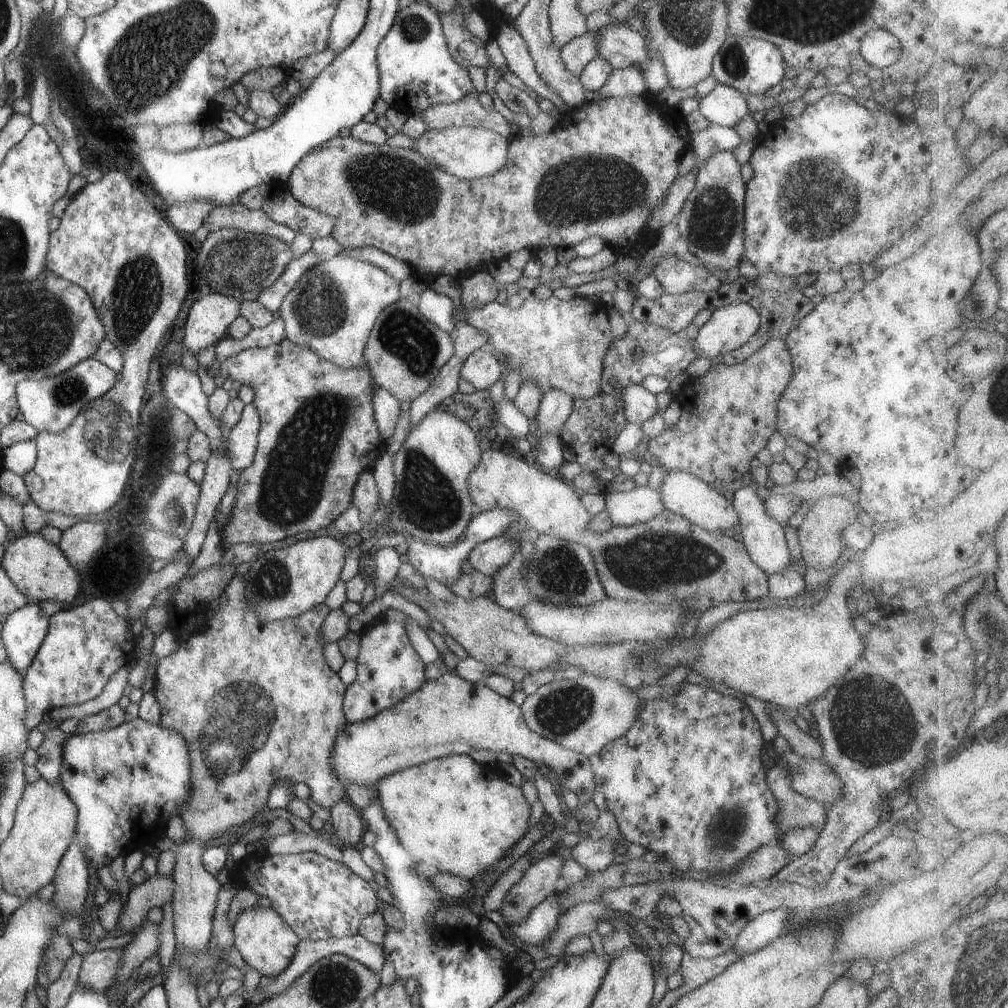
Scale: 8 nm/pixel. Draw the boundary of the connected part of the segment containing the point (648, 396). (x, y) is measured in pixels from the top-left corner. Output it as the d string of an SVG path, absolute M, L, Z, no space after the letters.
M641 384L625 386L621 407L627 422L641 424L653 416L658 410L656 395L646 390Z

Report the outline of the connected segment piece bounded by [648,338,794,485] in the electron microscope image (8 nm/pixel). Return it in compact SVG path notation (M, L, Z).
M773 338L741 363L717 363L712 365L704 376L690 376L681 386L677 396L681 404L679 422L666 426L655 438L649 438L648 452L657 456L660 466L664 469L691 474L711 485L714 485L715 480L721 480L726 485L740 479L750 472L750 462L760 450L766 448L770 436L777 431L778 399L788 386L793 370L794 365L787 344L782 339Z

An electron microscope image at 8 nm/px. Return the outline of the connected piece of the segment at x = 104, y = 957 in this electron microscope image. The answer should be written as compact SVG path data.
M94 950L83 955L77 986L104 993L117 973L121 950Z

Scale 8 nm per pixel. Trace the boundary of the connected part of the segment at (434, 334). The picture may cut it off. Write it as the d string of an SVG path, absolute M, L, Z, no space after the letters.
M402 296L385 306L376 317L363 352L373 382L386 387L400 402L413 401L429 386L433 377L454 352L453 337L424 316Z

